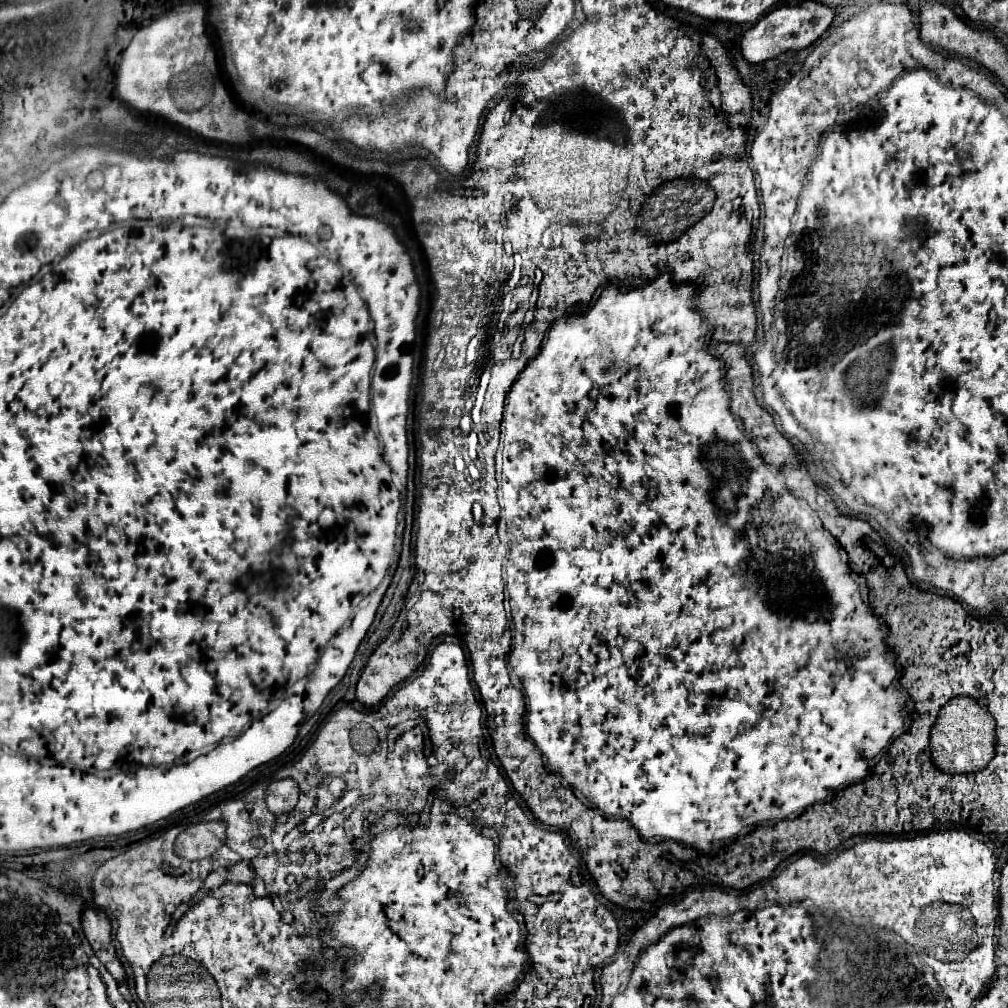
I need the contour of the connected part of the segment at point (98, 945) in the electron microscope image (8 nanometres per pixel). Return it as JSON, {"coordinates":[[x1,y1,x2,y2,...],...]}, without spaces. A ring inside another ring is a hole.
{"coordinates":[[86,908,82,912,82,930,84,930,84,936,88,938,90,946,94,948,94,954,100,958,100,962,104,962,108,972,118,982,124,982,126,970,124,970,120,958,116,956,116,948,112,944,112,924,110,924,108,916,98,908]]}

